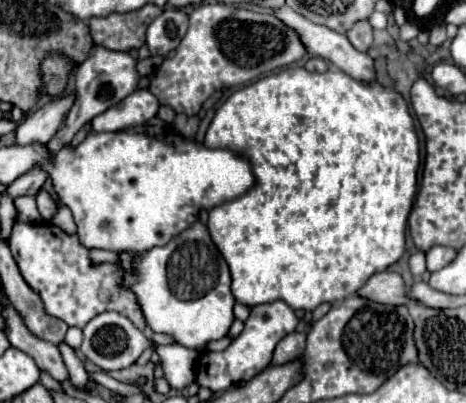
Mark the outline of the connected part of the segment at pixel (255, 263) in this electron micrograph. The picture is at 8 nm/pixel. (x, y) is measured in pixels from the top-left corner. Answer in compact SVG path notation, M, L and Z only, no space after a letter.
M286 67L278 73L272 73L268 77L262 77L238 91L234 91L214 113L214 119L208 125L204 145L210 149L222 147L230 149L236 155L244 157L252 165L252 173L256 183L252 189L248 189L244 195L224 201L222 205L216 205L210 209L210 237L214 239L214 245L226 259L230 273L232 273L232 295L238 303L254 307L262 303L274 303L276 299L288 303L292 309L304 309L312 311L320 303L338 303L350 295L354 295L376 271L388 269L392 263L396 263L404 253L404 233L406 233L406 221L408 213L412 209L412 199L416 193L416 171L420 163L418 155L418 137L414 131L412 117L408 113L408 103L404 97L392 89L382 87L380 83L364 85L360 81L354 81L344 71L332 67L326 73L310 73L304 67Z

